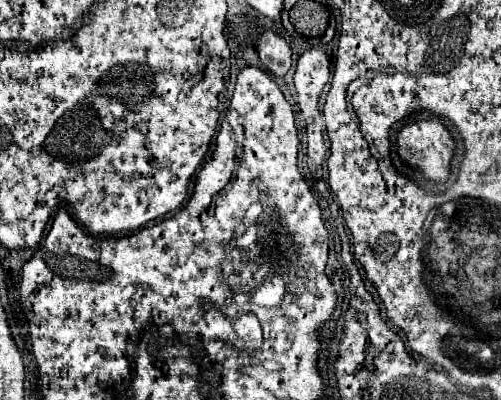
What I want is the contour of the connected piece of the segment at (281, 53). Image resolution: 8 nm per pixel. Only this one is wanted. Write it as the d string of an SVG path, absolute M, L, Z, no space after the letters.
M265 31L261 35L257 53L267 71L275 77L283 77L291 69L291 47L281 35L273 31Z

